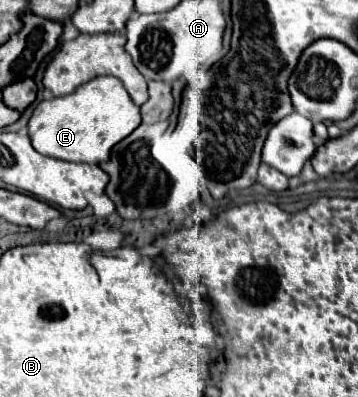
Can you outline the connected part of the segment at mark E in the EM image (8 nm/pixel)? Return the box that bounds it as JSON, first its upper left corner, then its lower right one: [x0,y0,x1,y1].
[28,77,140,165]

